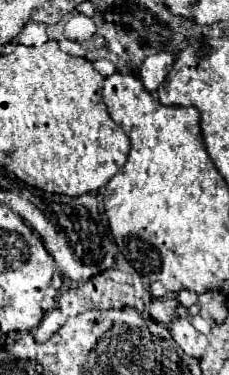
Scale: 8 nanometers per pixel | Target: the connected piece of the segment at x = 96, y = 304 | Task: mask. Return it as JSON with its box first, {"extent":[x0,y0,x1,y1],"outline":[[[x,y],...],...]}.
{"extent":[59,268,145,316],"outline":[[[109,268],[103,274],[97,274],[95,278],[89,278],[87,282],[81,282],[77,288],[67,290],[59,296],[59,308],[63,314],[75,316],[85,310],[109,310],[109,308],[135,308],[141,314],[145,312],[145,284],[137,272],[125,272],[119,268]]]}

